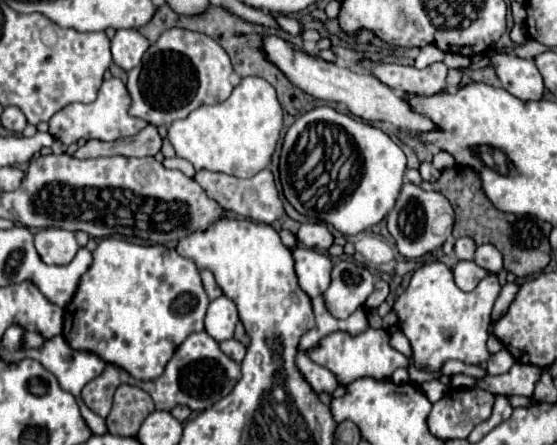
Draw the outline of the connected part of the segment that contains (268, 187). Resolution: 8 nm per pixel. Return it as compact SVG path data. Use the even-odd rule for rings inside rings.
M268 169L256 173L250 179L238 179L224 173L212 173L212 171L196 171L194 181L198 181L198 185L206 191L206 195L214 199L224 211L232 211L240 217L260 221L260 223L274 223L284 213L278 191L274 187L274 177Z

